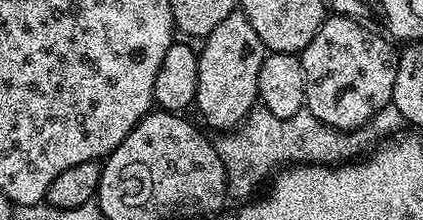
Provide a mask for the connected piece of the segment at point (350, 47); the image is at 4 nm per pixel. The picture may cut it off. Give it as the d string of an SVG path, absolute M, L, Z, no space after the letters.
M341 16L327 17L322 26L312 36L310 43L300 51L304 80L306 81L305 109L324 124L337 130L351 131L365 124L378 110L384 109L394 97L396 68L399 55L378 34L373 34L357 18Z

